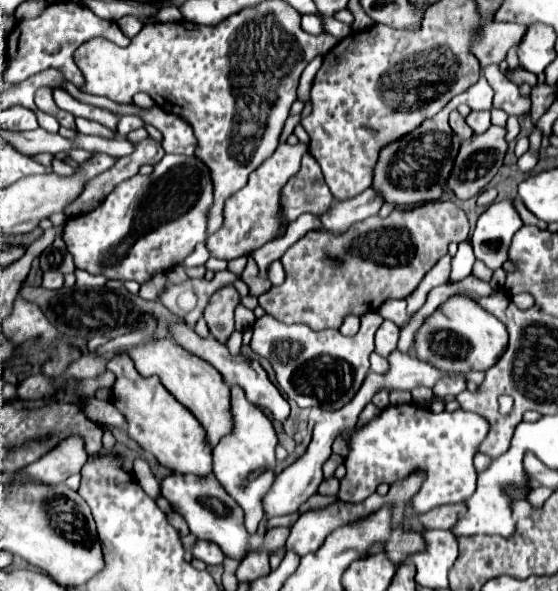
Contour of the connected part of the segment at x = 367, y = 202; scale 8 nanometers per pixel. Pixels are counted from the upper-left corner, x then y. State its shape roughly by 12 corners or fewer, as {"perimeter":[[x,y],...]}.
{"perimeter":[[372,189],[334,203],[318,215],[320,229],[344,233],[376,215],[382,199]]}

